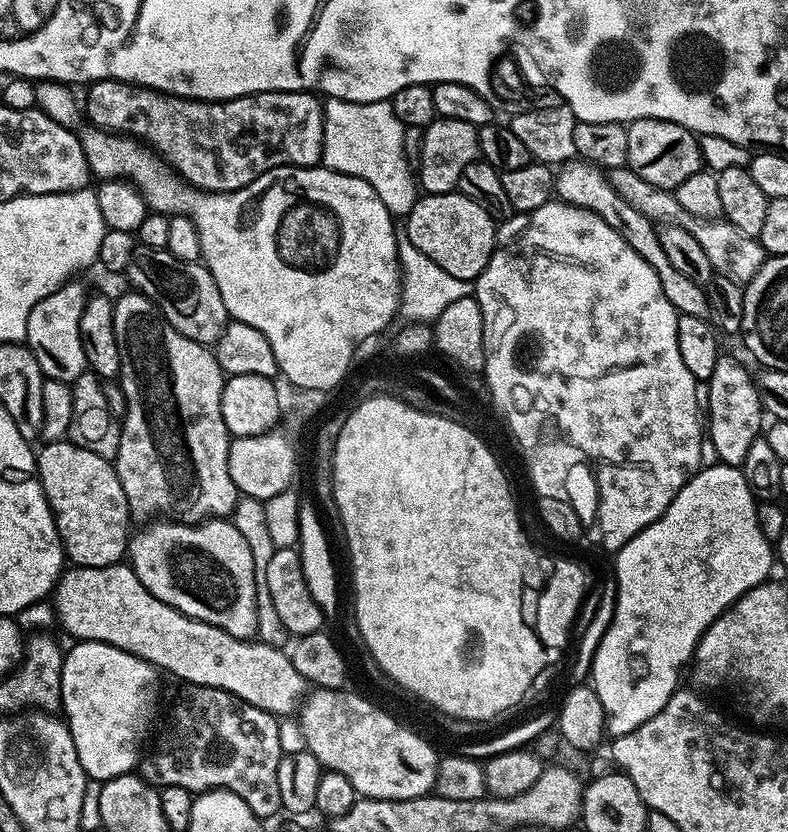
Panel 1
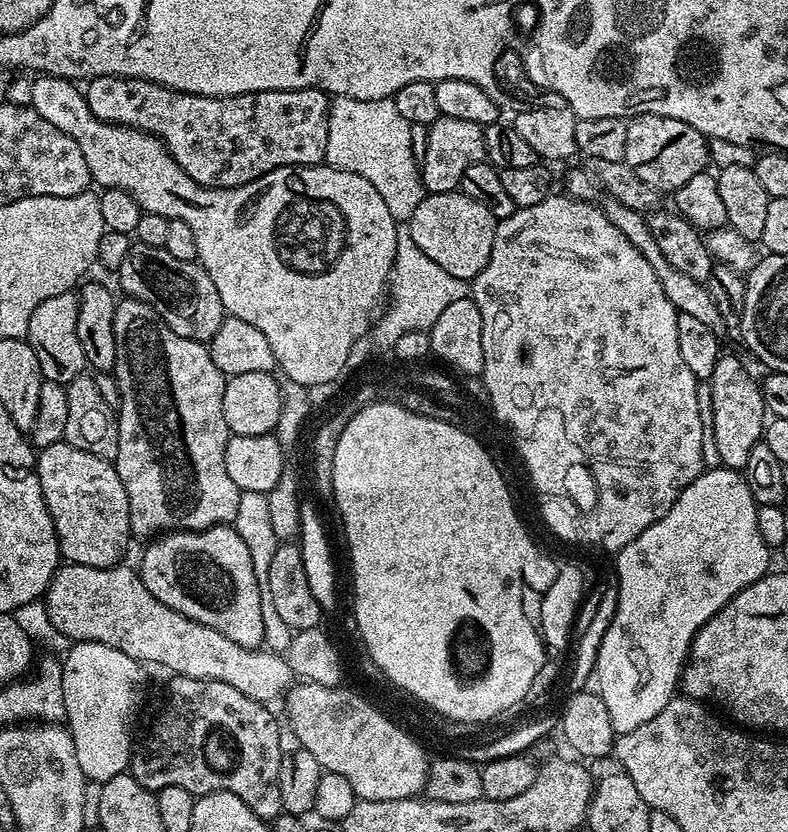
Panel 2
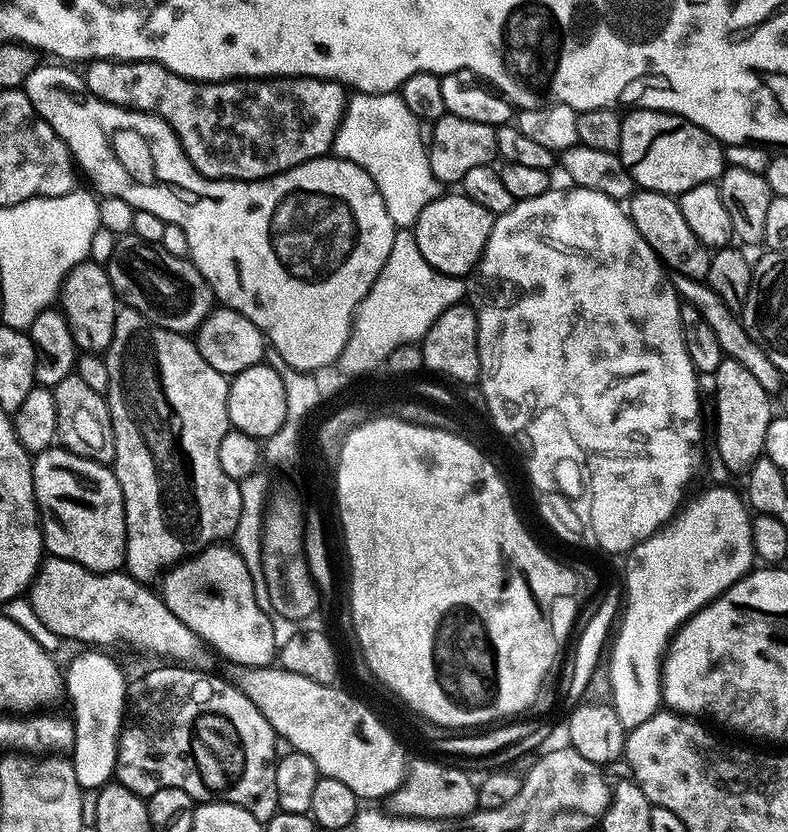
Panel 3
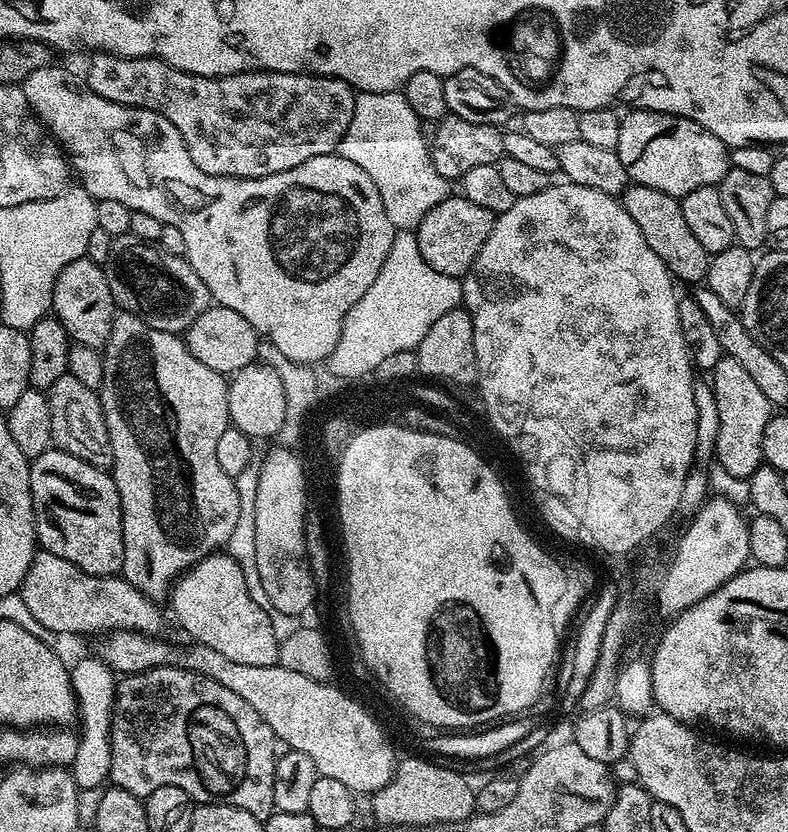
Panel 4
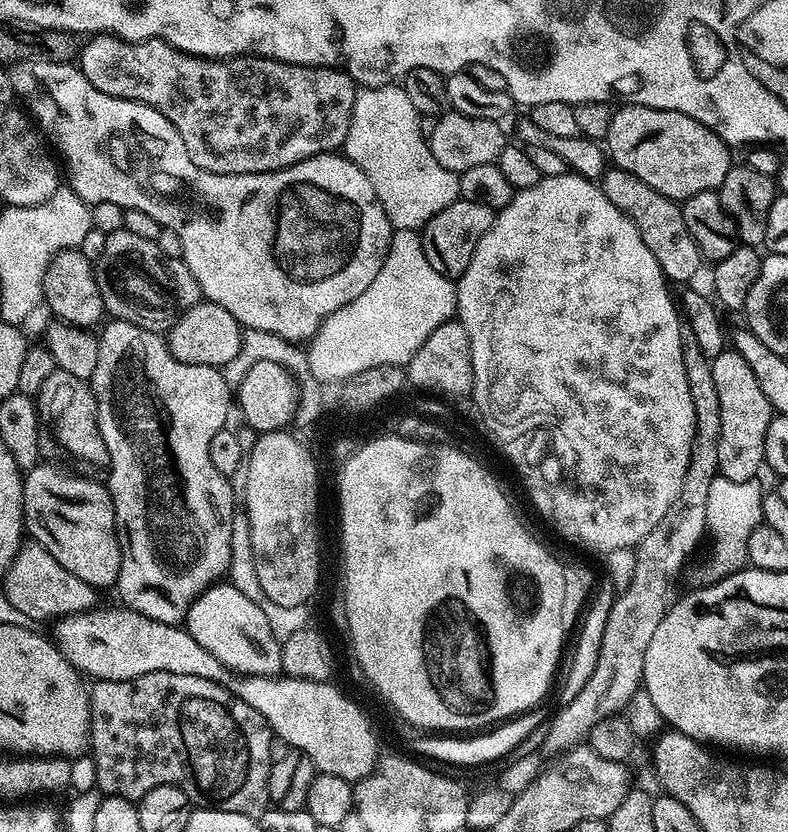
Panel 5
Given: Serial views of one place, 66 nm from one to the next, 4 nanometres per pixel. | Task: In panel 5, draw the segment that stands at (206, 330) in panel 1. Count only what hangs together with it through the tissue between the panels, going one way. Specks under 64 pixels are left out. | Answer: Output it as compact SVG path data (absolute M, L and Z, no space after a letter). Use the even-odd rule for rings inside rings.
M124 227L107 233L106 246L102 246L102 254L94 261L98 290L102 290L102 302L105 313L109 317L125 320L139 328L151 332L166 334L194 305L201 303L200 287L190 274L190 270L181 258L170 258L162 254L155 240L138 238L138 234L130 234Z

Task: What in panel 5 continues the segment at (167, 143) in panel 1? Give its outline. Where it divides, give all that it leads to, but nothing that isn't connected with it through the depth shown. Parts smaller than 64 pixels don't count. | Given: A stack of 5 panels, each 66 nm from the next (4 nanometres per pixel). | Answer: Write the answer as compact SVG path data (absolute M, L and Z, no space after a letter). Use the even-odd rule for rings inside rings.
M96 34L91 37L88 45L81 47L78 52L78 67L84 73L84 77L102 94L110 94L114 98L123 100L133 100L139 104L150 106L158 110L182 134L182 142L186 142L186 154L202 170L207 172L217 172L218 174L258 174L259 172L277 172L283 168L294 166L311 156L319 156L321 153L332 154L343 149L346 142L346 134L350 130L352 121L352 111L358 85L347 71L338 68L307 68L297 64L287 64L281 60L267 60L265 56L234 56L231 58L221 58L210 60L202 56L191 56L188 52L179 52L177 48L170 47L164 40L141 40L129 42L119 40L116 36L105 36Z

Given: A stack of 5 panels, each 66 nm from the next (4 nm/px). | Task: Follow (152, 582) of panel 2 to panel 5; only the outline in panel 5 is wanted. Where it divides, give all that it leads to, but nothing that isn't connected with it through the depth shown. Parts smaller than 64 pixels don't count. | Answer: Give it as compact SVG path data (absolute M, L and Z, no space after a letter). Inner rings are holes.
M216 582L205 589L190 606L186 627L198 646L206 646L230 670L244 676L274 676L282 669L281 641L274 638L266 614L231 582Z

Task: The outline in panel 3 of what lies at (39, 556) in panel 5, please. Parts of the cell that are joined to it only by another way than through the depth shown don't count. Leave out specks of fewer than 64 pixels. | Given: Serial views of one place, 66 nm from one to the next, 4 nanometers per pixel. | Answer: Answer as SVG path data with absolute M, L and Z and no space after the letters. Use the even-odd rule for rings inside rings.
M57 556L45 559L32 581L32 612L40 619L40 628L58 634L65 641L77 640L80 646L108 646L104 644L125 644L136 652L153 652L156 656L165 656L168 662L196 662L200 656L202 641L200 637L176 617L163 599L155 591L152 592L147 583L129 576L127 571L91 572L69 560Z

